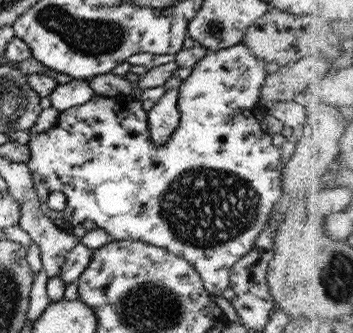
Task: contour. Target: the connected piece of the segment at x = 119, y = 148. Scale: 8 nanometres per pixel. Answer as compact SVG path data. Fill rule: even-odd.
M240 42L234 44L234 46L208 52L206 56L193 64L190 73L185 79L181 80L177 88L178 126L164 144L153 144L151 142L149 132L147 132L147 111L142 108L141 101L130 94L118 93L113 97L94 94L88 99L87 103L62 110L57 116L56 122L48 130L30 133L31 137L25 144L29 152L26 163L31 170L32 186L34 186L34 192L36 192L40 214L55 223L65 222L71 228L76 225L81 226L82 222L90 220L95 227L100 228L110 236L112 241L138 240L166 250L168 253L186 260L194 268L199 274L207 293L220 296L220 292L229 286L230 267L250 252L258 234L266 227L266 221L268 221L272 206L281 196L280 155L287 151L286 145L281 140L277 140L272 135L262 131L259 122L261 117L266 114L266 107L259 100L260 87L266 76L264 72L265 63L261 58L254 56L249 48ZM51 192L61 192L67 199L66 206L60 212L53 212L46 205L46 199Z

